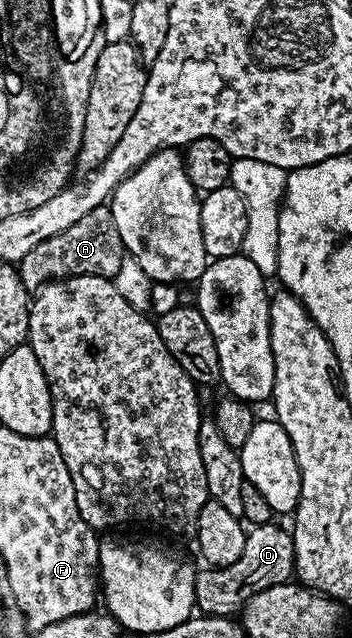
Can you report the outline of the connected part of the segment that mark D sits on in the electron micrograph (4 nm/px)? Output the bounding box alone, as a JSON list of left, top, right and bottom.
[195,522,295,617]

